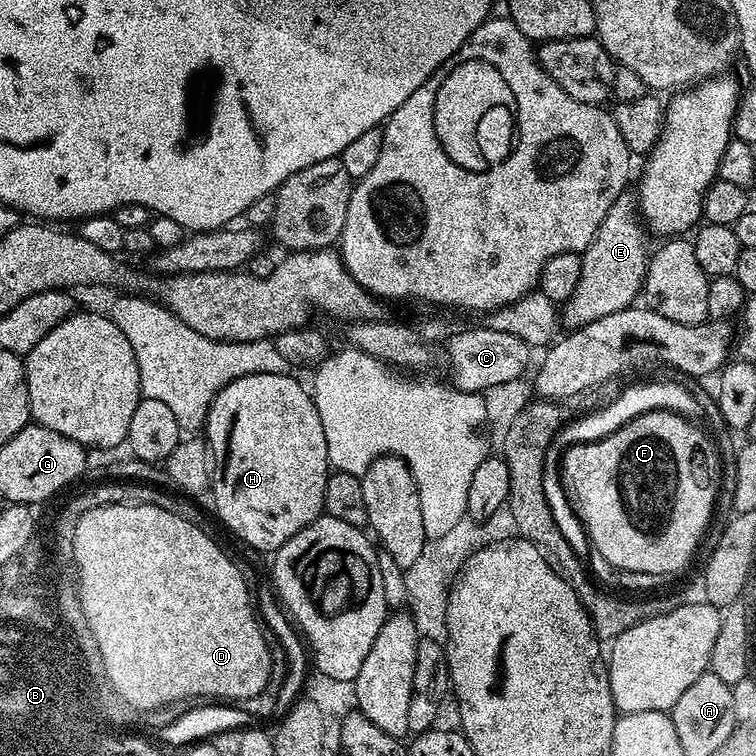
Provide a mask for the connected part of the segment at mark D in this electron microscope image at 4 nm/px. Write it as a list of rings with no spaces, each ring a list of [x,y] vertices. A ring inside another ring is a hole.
[[[104,502],[100,508],[82,514],[74,534],[71,554],[83,581],[84,609],[87,609],[92,628],[95,628],[94,638],[100,640],[98,649],[103,651],[104,666],[108,667],[108,673],[112,676],[116,688],[123,692],[128,700],[144,707],[161,703],[176,706],[179,700],[184,700],[187,696],[221,696],[219,699],[224,702],[244,702],[240,700],[254,699],[267,686],[268,679],[272,676],[272,652],[268,649],[269,637],[254,607],[254,596],[248,593],[248,584],[244,581],[239,566],[203,532],[205,529],[201,525],[191,524],[186,518],[170,510],[162,510],[153,504],[123,503]]]

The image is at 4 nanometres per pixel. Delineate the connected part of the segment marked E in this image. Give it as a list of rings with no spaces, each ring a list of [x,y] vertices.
[[[625,190],[614,200],[595,237],[584,249],[580,261],[582,274],[574,292],[562,304],[562,324],[565,329],[581,328],[607,314],[631,307],[641,293],[647,268],[645,227],[640,221],[637,195]]]

